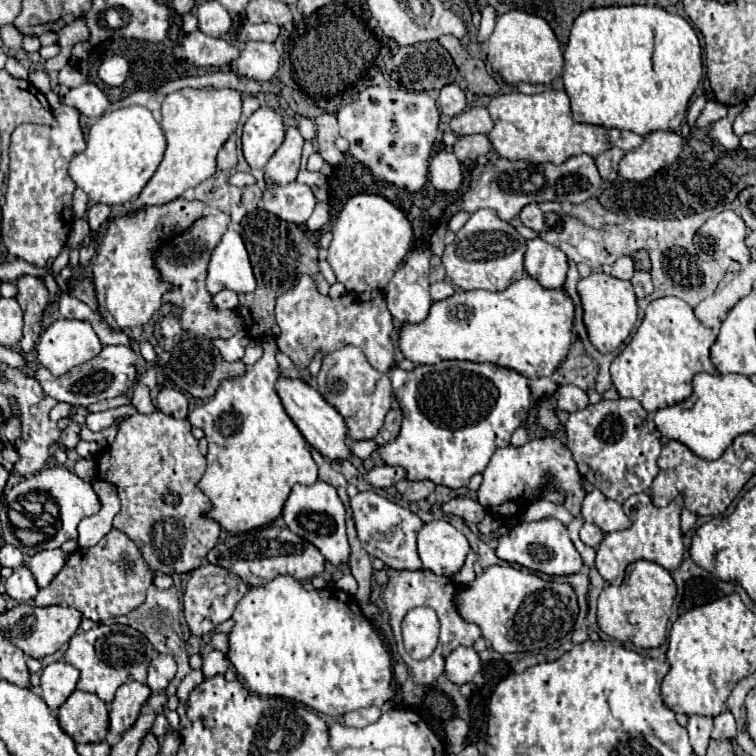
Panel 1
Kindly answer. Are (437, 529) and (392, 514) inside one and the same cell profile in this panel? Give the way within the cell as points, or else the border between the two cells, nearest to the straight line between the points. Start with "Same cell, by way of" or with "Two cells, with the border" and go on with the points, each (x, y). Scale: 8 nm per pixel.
Two cells, with the border (423, 569), (423, 564), (420, 560), (420, 555), (417, 551), (417, 537), (418, 532), (422, 529), (422, 526), (425, 523)

